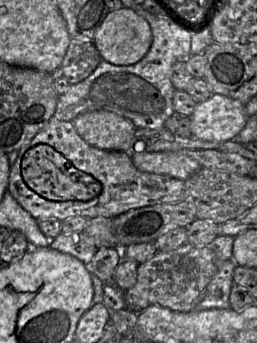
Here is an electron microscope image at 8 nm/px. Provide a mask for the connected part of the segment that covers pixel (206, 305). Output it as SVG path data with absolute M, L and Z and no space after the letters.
M232 259L220 264L218 271L212 277L206 288L205 297L194 310L201 311L214 308L230 308L229 295L234 284L233 272L236 266Z

